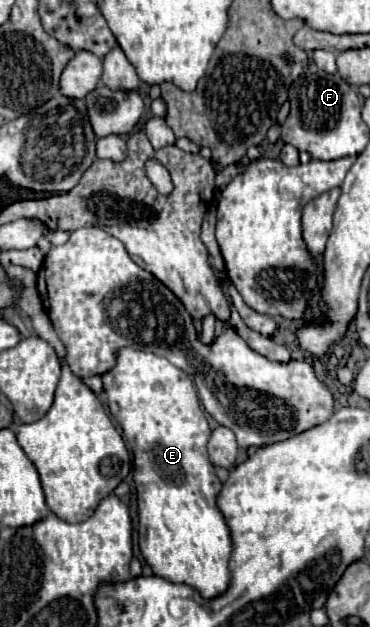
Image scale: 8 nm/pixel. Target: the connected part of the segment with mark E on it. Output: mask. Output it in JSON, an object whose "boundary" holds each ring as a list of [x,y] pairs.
{"boundary":[[[123,347],[117,353],[115,367],[101,379],[111,417],[121,425],[123,435],[133,451],[133,481],[139,509],[139,549],[145,561],[151,565],[155,575],[161,575],[171,583],[187,583],[199,589],[199,593],[203,593],[207,599],[223,593],[231,579],[229,557],[233,545],[231,533],[215,503],[221,483],[207,457],[211,429],[201,413],[197,389],[191,377],[179,367],[171,365],[165,357]]]}

